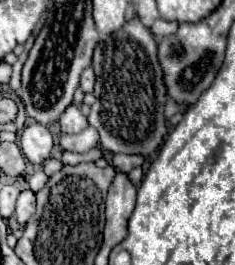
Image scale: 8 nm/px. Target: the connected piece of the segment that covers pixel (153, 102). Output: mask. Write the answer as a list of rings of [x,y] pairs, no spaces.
[[[132,17],[112,41],[100,43],[94,51],[92,69],[96,73],[96,103],[90,109],[88,123],[100,133],[100,145],[110,153],[154,153],[166,137],[166,119],[162,71],[156,59],[156,41],[148,27]]]

